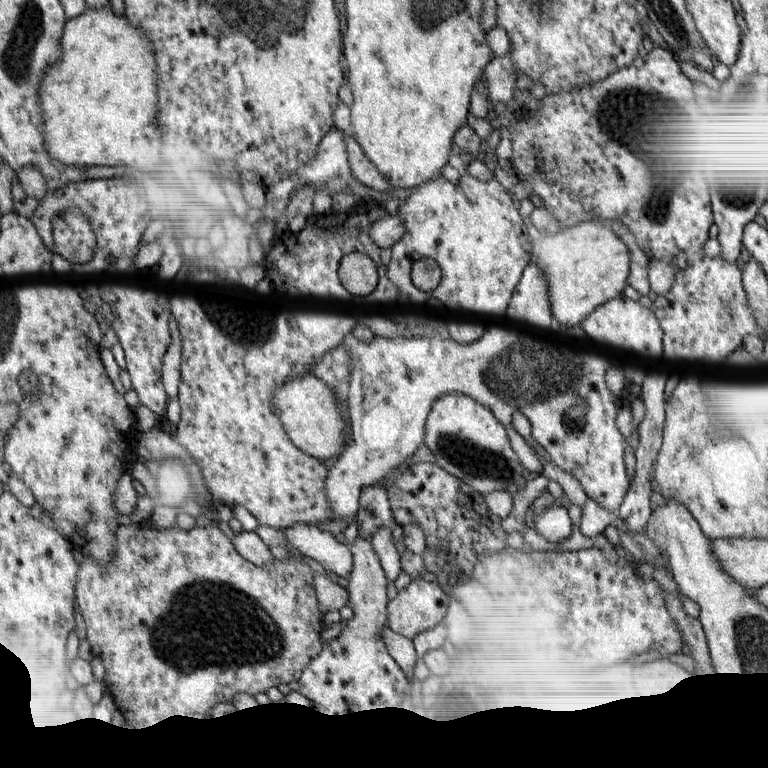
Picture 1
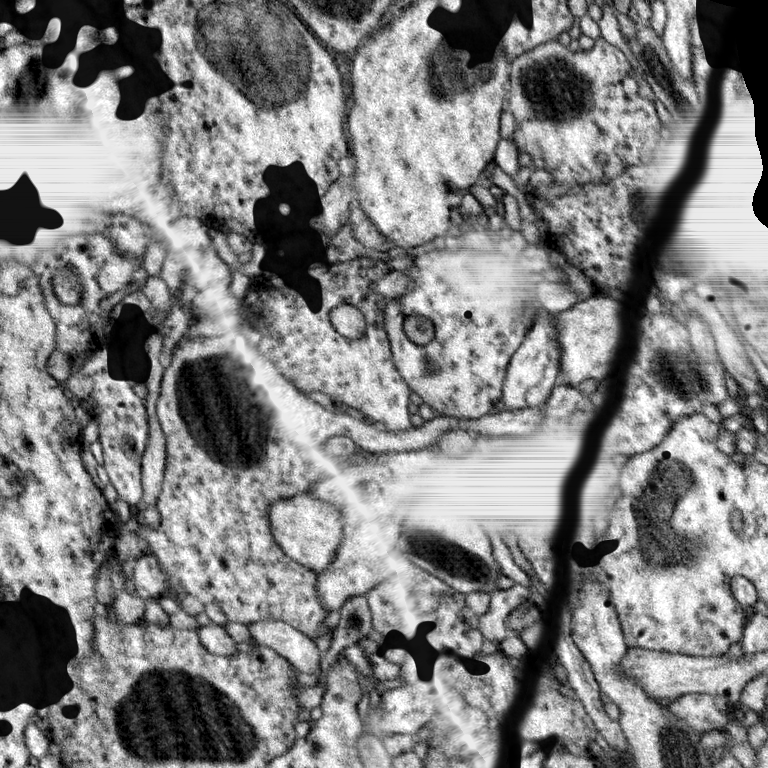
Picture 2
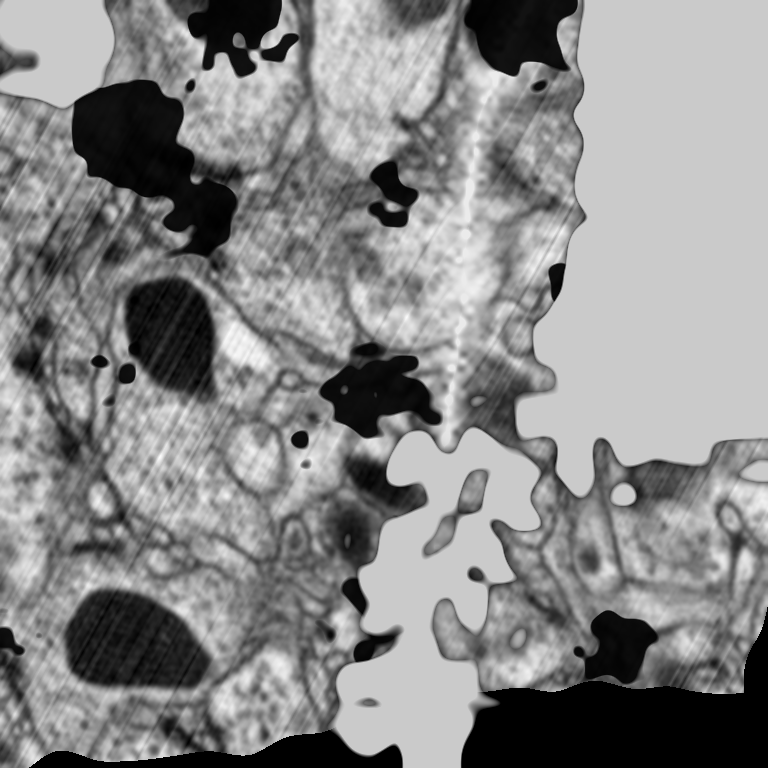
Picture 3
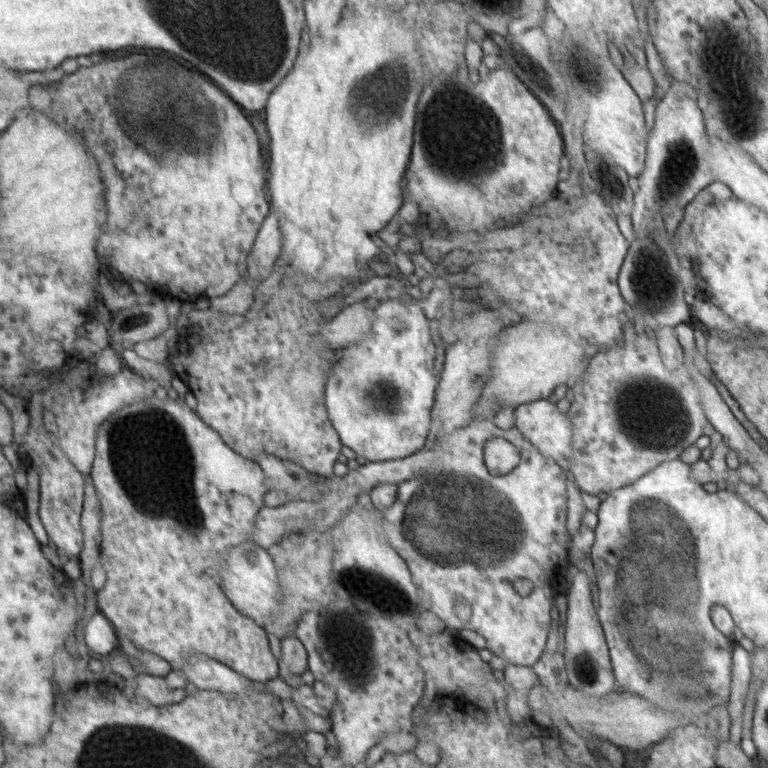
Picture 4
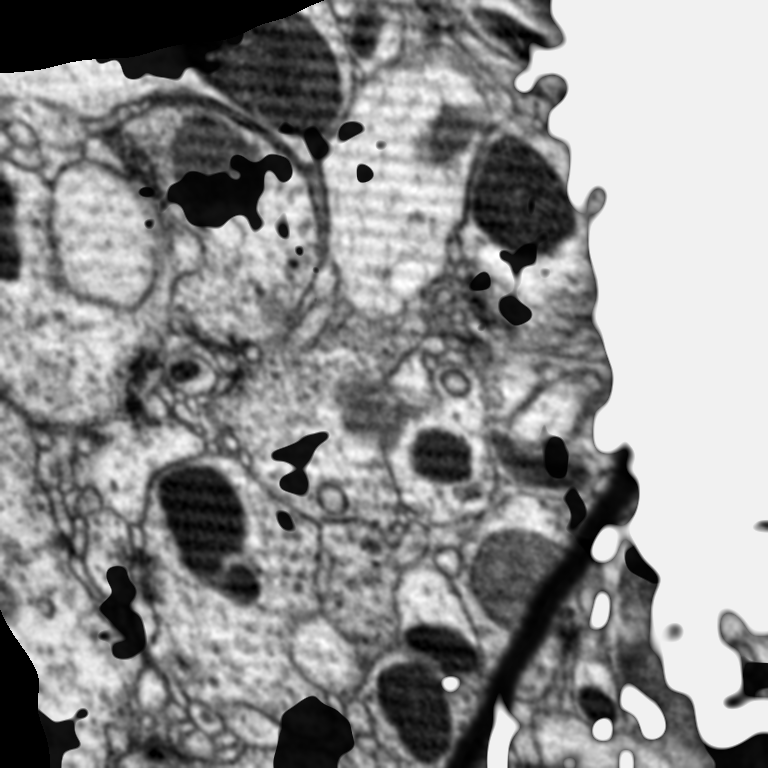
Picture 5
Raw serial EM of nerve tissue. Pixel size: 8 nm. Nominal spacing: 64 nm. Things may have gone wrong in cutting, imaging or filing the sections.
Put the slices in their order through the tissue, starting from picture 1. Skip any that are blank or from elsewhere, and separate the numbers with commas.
1, 2, 3, 4, 5

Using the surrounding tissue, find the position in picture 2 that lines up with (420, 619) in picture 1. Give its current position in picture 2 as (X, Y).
(395, 725)

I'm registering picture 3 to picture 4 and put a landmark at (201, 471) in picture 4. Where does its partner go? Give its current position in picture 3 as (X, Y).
(218, 346)

